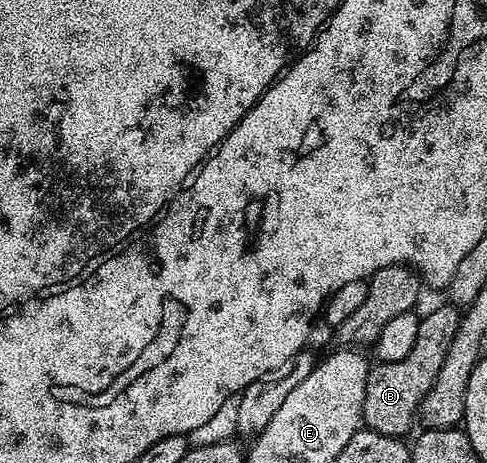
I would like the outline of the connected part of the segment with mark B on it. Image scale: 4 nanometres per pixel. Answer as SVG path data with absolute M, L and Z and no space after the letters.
M445 302L442 308L422 315L419 319L419 338L415 338L415 346L407 358L399 358L399 362L374 363L367 374L367 390L363 394L364 427L379 434L405 438L410 435L409 427L418 419L419 409L427 390L435 382L439 370L443 366L443 358L457 333L462 313L452 303Z

